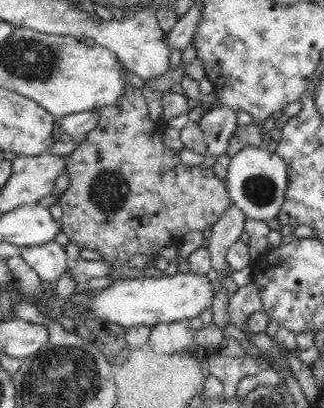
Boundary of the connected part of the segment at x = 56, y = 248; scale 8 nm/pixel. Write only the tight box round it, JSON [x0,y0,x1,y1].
[20,241,71,285]

